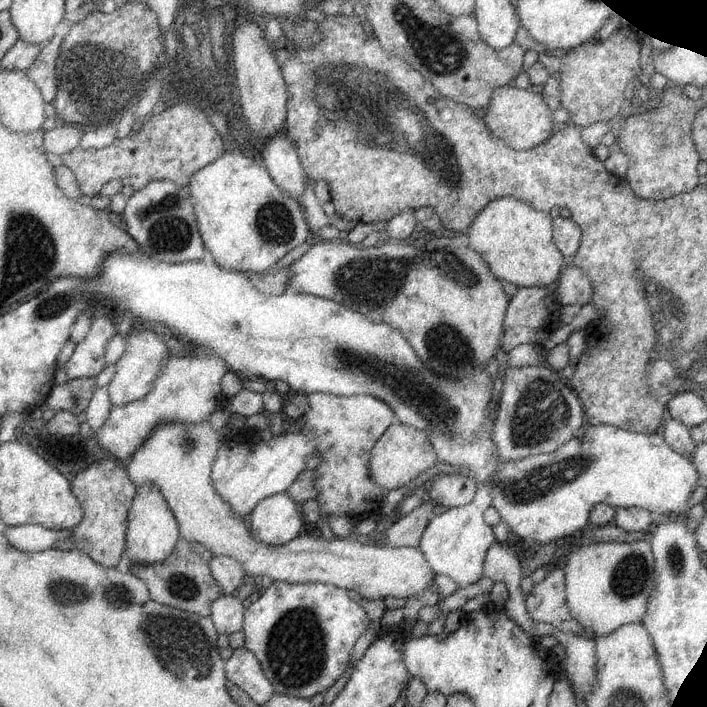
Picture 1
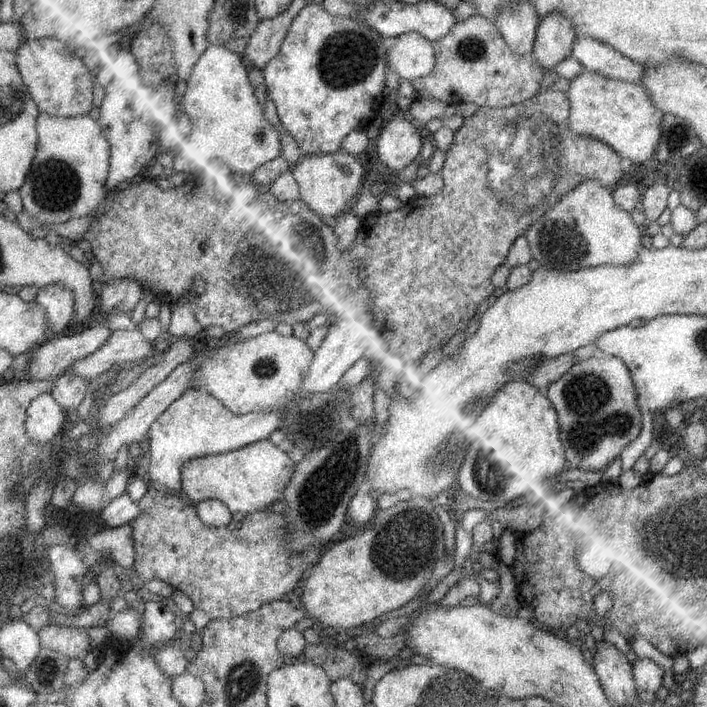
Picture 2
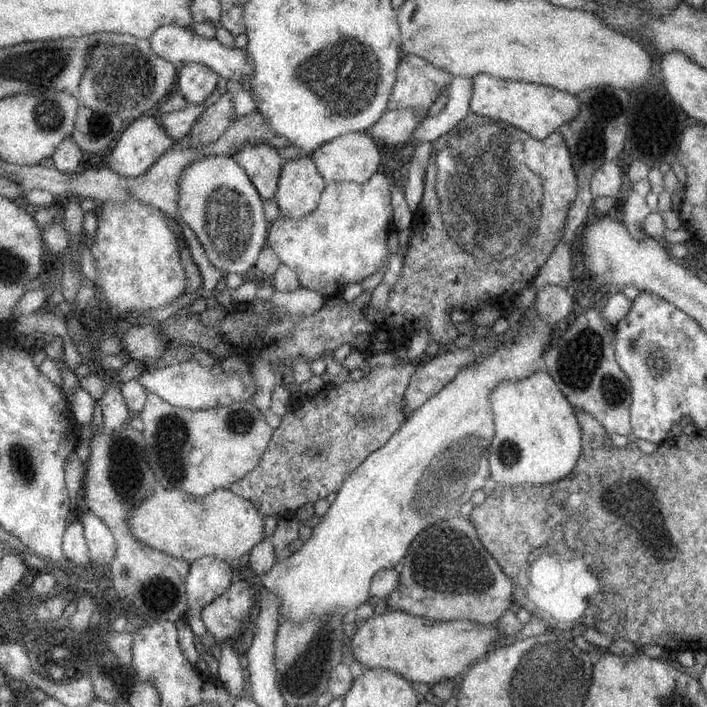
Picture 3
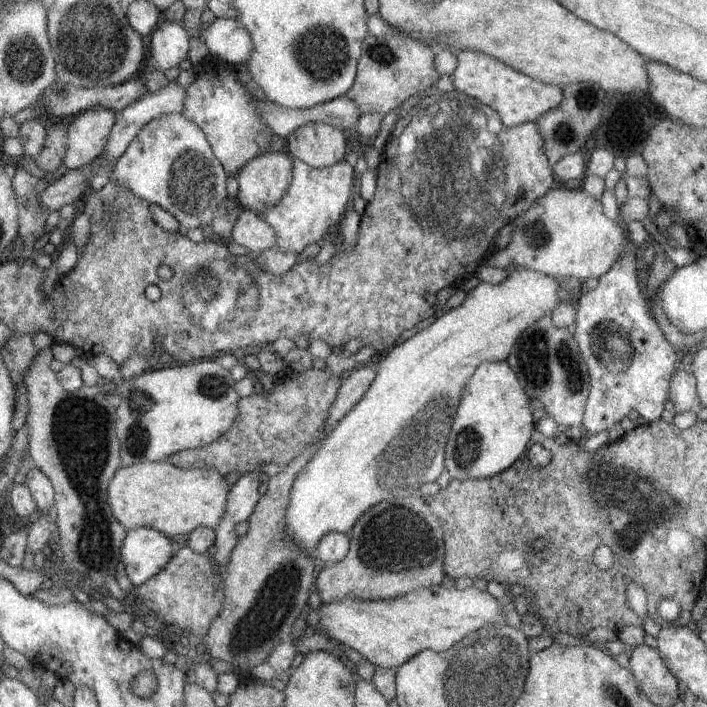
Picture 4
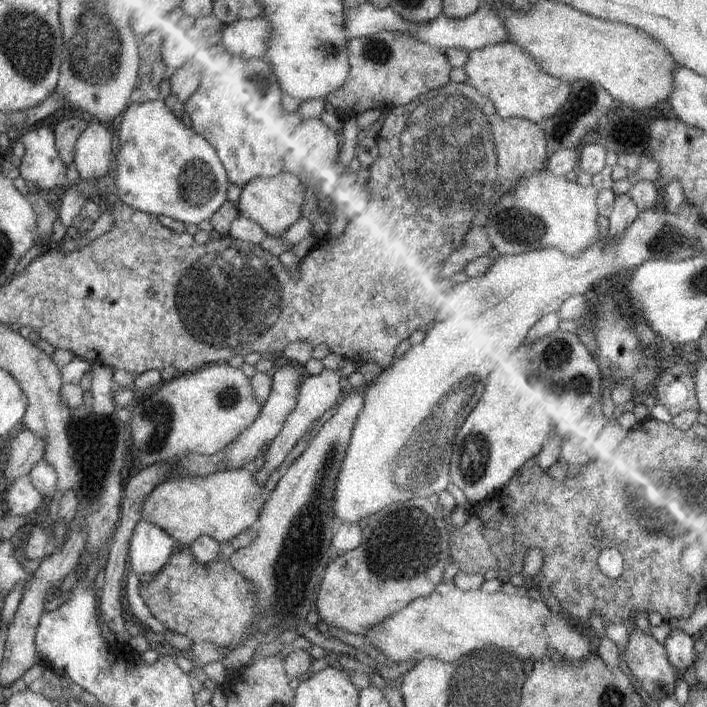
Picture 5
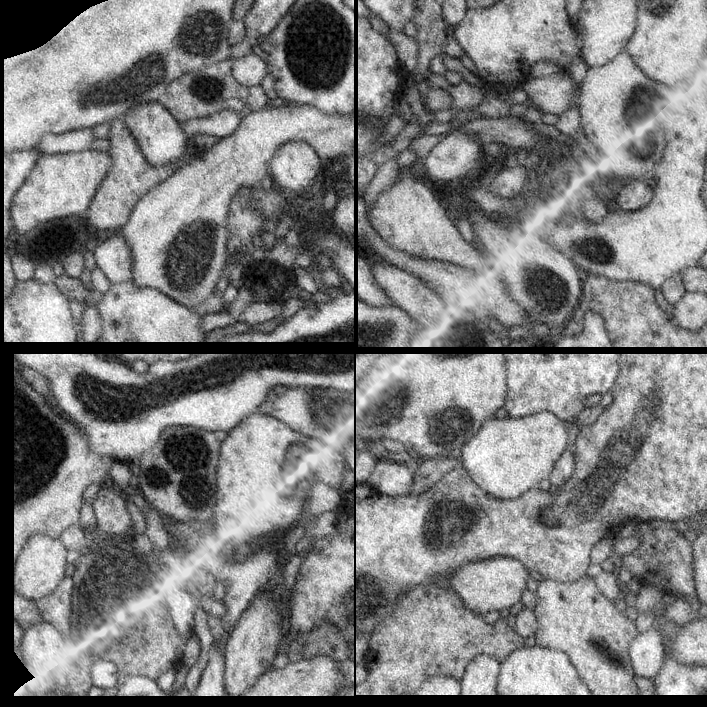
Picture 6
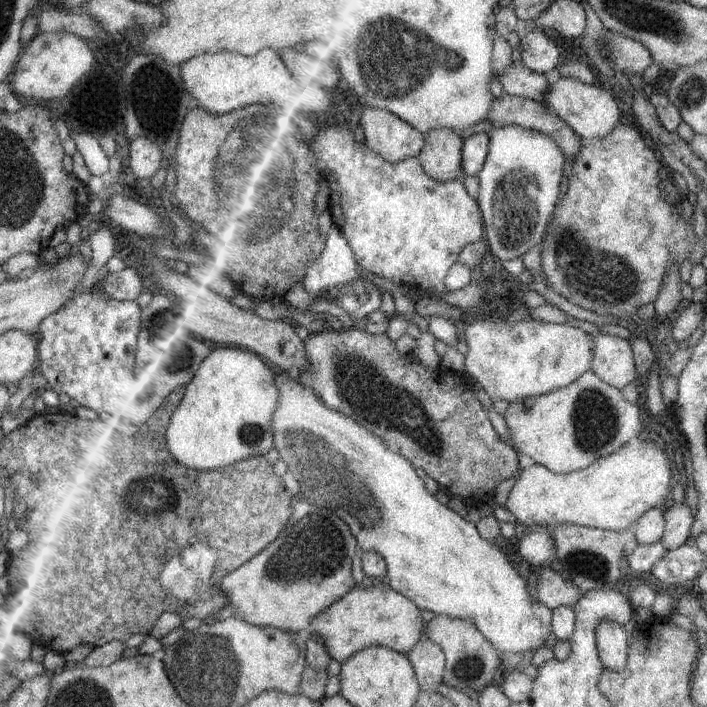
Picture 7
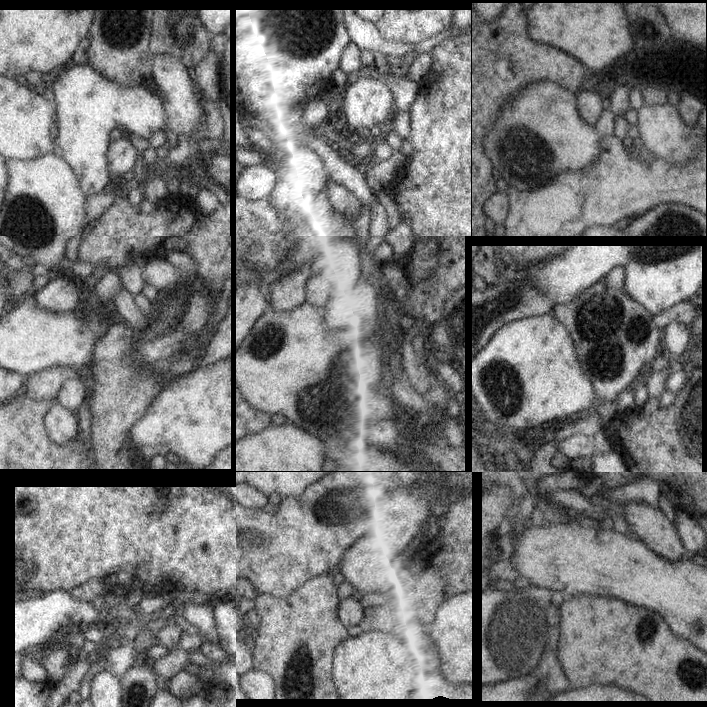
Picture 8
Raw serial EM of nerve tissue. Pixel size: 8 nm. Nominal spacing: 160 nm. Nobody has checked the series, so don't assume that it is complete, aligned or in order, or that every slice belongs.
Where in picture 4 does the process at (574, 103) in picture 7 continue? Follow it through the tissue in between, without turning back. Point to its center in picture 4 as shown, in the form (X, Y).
(85, 138)

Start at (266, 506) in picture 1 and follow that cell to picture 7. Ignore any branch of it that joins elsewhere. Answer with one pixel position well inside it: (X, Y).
(394, 140)

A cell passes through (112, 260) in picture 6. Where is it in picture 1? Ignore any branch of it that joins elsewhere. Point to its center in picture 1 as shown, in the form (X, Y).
(187, 389)

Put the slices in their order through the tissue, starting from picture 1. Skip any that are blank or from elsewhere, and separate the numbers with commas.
1, 6, 8, 2, 5, 4, 3, 7

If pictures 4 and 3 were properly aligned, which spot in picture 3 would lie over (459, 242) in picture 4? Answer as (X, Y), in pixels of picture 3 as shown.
(498, 260)

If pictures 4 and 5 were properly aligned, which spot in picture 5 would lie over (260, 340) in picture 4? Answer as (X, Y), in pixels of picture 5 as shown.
(265, 344)

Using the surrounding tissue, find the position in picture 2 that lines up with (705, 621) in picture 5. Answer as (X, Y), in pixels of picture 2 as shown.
(687, 672)

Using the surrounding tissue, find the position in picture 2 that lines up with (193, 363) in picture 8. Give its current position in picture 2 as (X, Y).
(194, 371)

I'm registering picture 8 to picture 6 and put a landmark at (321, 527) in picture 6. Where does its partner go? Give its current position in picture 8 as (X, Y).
(496, 442)

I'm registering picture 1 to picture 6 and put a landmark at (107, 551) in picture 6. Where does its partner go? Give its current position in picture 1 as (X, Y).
(95, 132)

